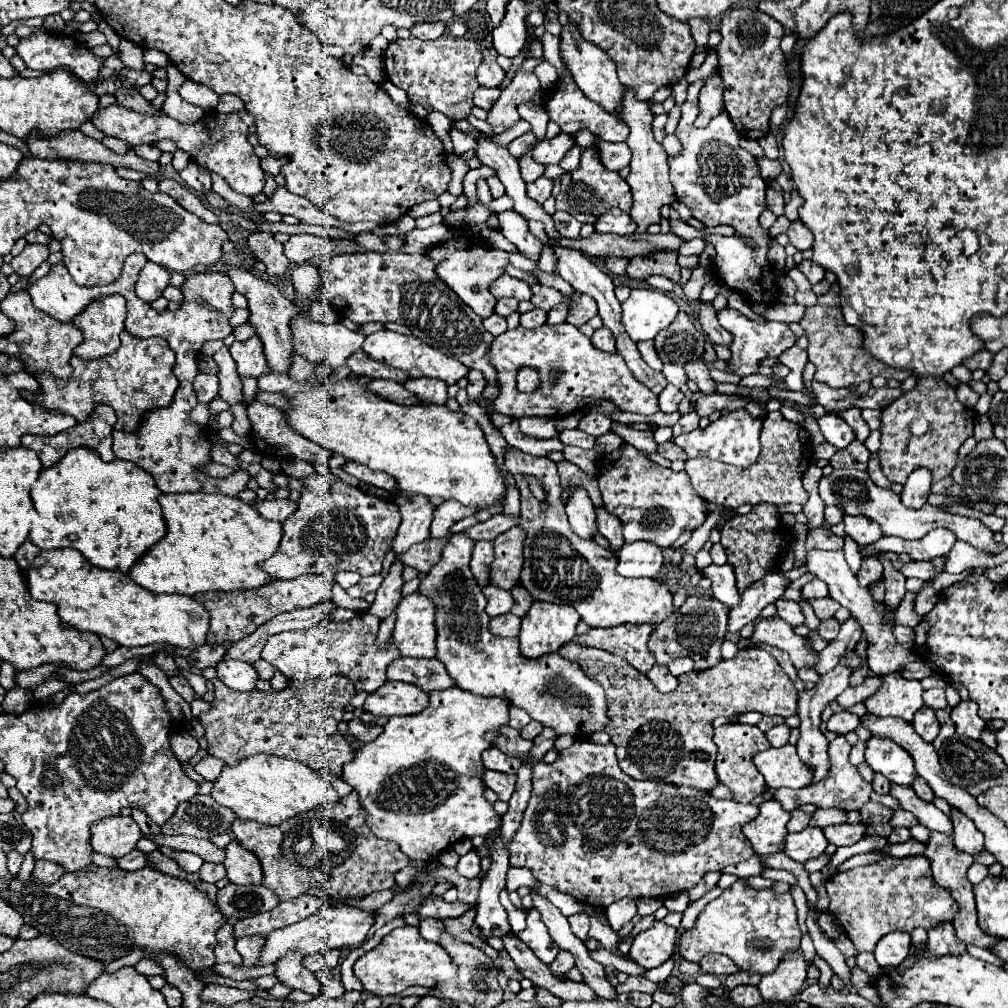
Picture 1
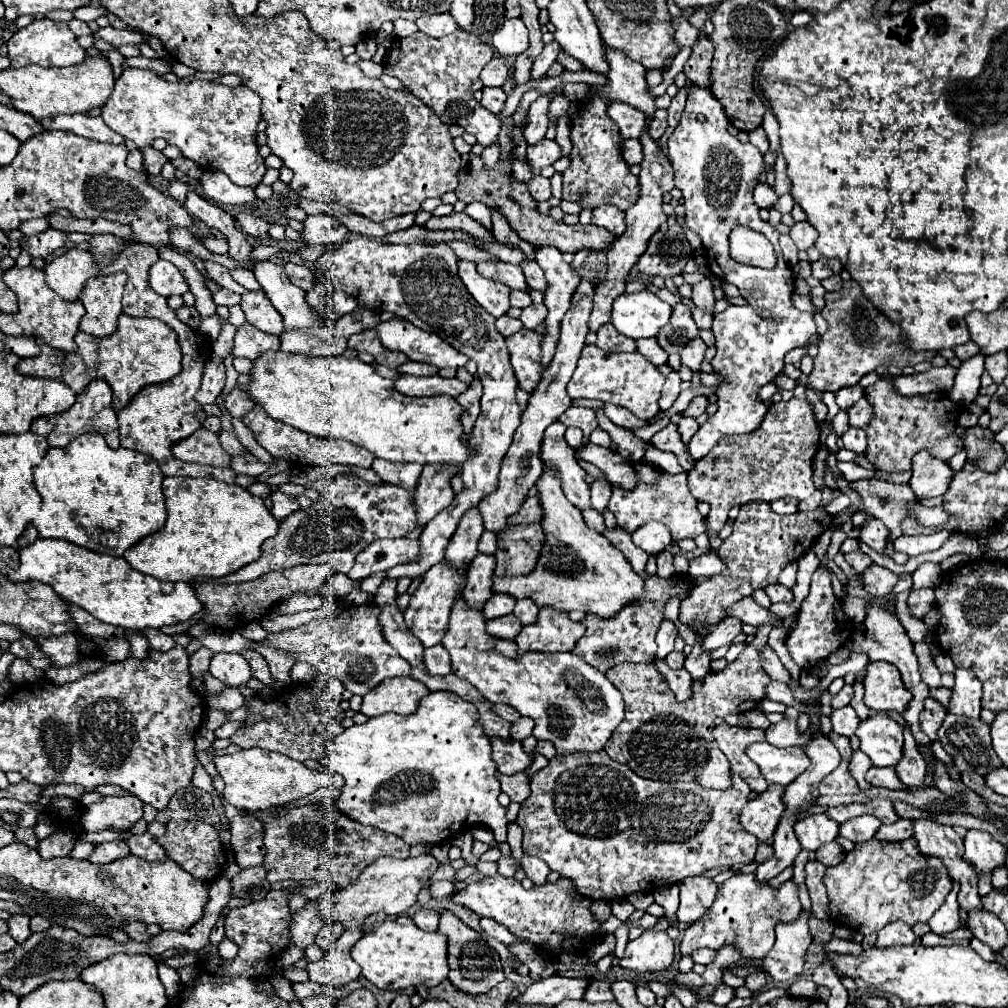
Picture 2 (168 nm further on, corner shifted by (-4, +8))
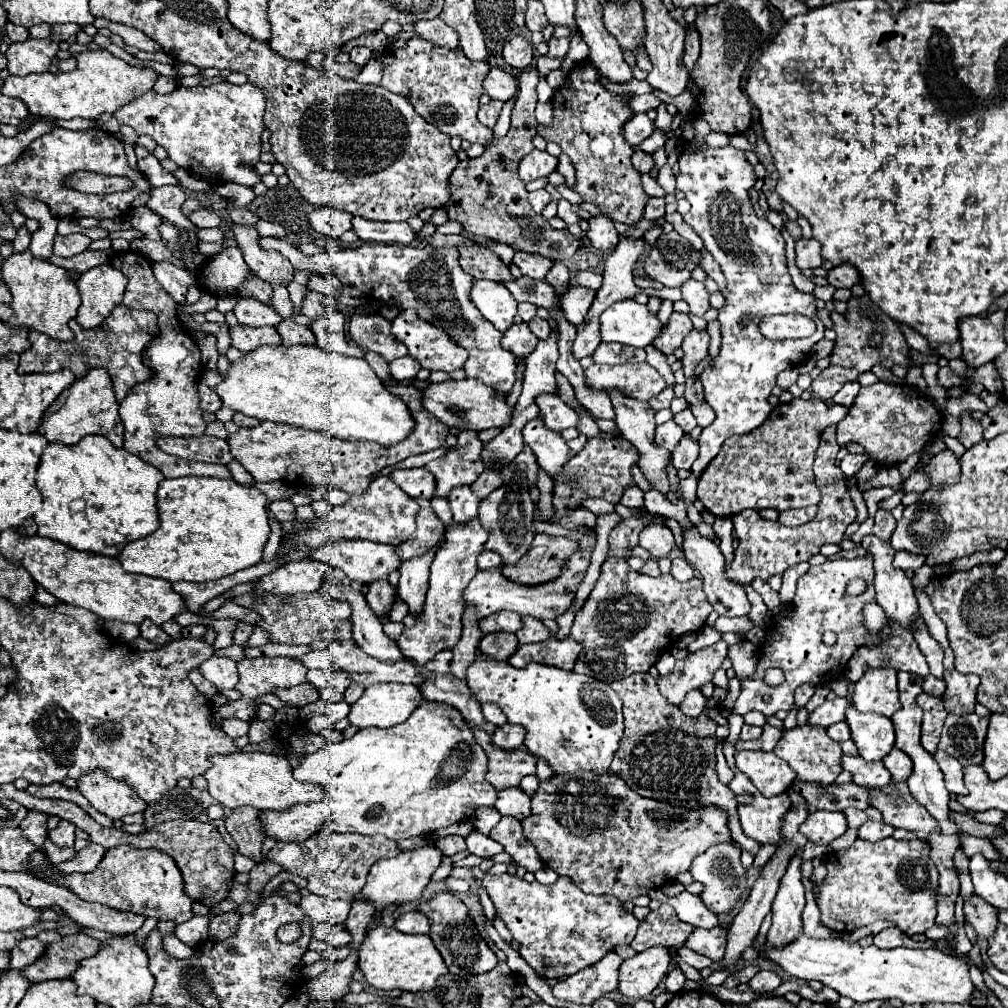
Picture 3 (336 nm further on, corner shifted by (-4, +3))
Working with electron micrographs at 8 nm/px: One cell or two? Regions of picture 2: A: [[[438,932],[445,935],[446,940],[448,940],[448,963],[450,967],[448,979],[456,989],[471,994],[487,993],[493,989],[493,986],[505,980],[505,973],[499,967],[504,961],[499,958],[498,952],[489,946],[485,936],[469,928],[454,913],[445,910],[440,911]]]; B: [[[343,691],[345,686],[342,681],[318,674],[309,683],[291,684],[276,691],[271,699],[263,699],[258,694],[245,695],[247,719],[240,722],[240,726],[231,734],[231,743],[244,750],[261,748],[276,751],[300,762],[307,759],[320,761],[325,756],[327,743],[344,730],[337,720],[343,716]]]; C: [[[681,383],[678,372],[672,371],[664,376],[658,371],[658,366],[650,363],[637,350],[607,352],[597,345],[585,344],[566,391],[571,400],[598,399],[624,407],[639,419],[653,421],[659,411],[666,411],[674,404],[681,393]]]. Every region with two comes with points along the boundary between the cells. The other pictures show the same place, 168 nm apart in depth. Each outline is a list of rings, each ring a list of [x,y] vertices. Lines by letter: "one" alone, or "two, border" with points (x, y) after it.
A: one
B: one
C: two, border (666, 376), (657, 402), (660, 410)

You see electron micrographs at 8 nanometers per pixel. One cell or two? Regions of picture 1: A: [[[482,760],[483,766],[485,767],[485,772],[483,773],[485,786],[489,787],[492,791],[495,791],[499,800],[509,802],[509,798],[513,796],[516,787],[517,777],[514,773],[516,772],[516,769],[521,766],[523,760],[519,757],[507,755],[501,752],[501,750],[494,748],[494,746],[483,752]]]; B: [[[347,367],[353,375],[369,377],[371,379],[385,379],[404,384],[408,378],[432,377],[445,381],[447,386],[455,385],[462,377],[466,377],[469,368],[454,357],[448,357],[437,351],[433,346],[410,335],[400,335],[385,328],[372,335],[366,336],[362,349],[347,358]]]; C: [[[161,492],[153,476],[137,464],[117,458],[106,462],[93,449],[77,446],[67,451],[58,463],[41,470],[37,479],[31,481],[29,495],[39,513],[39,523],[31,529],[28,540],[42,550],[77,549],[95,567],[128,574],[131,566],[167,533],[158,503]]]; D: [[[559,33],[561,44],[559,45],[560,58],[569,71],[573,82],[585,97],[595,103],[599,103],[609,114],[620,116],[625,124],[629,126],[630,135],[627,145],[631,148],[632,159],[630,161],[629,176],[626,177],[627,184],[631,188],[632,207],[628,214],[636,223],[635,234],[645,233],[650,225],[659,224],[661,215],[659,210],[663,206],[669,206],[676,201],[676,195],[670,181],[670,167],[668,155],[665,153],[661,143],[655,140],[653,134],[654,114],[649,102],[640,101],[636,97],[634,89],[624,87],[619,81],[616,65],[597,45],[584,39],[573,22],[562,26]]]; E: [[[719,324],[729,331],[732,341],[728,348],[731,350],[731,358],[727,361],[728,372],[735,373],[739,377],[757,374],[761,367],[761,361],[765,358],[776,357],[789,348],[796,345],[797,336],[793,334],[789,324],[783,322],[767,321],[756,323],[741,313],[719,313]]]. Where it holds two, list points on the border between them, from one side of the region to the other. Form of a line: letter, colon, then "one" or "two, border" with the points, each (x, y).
A: two, border (485, 770), (490, 769), (513, 774)
B: two, border (362, 347), (375, 360), (400, 368), (409, 377)
C: one
D: two, border (624, 87), (620, 102), (615, 108), (615, 112), (618, 115)
E: one

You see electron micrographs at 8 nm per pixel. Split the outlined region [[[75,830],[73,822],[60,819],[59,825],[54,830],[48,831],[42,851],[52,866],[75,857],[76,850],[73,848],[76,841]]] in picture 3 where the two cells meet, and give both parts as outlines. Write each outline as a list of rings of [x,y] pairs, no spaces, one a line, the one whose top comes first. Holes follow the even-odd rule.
[[[60,819],[59,825],[54,830],[48,831],[49,839],[54,842],[54,845],[73,847],[76,841],[75,830],[76,826],[73,822]]]
[[[49,835],[46,836],[45,843],[42,846],[42,851],[52,866],[62,864],[62,862],[67,862],[67,860],[71,860],[75,857],[76,854],[76,850],[73,847],[54,845],[54,842],[50,841]]]

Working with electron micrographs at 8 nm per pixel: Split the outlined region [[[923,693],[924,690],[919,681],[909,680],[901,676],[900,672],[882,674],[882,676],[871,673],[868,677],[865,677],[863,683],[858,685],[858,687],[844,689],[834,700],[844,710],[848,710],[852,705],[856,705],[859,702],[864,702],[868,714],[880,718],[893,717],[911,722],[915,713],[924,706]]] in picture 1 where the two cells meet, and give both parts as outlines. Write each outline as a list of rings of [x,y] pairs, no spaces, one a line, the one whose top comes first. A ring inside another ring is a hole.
[[[900,672],[882,674],[881,680],[877,691],[865,699],[868,714],[911,722],[915,713],[924,706],[921,683],[901,676]]]
[[[870,674],[865,677],[863,683],[855,687],[848,687],[834,699],[844,709],[848,710],[852,705],[856,705],[859,702],[865,702],[874,691],[877,691],[878,686],[881,686],[881,676]]]

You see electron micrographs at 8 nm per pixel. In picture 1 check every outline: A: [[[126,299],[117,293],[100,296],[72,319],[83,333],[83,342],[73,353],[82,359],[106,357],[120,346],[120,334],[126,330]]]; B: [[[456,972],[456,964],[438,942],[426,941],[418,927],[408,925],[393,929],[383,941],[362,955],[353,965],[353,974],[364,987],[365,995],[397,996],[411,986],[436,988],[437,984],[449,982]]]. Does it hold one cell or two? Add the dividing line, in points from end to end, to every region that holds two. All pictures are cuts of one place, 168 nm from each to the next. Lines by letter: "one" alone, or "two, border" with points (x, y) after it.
A: one
B: one

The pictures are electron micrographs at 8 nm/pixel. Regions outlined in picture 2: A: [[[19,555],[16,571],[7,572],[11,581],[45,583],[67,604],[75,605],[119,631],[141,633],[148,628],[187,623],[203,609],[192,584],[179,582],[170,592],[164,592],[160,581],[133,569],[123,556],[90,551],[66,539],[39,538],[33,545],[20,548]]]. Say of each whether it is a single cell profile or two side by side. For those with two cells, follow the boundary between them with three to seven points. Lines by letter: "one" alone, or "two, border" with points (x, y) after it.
A: one

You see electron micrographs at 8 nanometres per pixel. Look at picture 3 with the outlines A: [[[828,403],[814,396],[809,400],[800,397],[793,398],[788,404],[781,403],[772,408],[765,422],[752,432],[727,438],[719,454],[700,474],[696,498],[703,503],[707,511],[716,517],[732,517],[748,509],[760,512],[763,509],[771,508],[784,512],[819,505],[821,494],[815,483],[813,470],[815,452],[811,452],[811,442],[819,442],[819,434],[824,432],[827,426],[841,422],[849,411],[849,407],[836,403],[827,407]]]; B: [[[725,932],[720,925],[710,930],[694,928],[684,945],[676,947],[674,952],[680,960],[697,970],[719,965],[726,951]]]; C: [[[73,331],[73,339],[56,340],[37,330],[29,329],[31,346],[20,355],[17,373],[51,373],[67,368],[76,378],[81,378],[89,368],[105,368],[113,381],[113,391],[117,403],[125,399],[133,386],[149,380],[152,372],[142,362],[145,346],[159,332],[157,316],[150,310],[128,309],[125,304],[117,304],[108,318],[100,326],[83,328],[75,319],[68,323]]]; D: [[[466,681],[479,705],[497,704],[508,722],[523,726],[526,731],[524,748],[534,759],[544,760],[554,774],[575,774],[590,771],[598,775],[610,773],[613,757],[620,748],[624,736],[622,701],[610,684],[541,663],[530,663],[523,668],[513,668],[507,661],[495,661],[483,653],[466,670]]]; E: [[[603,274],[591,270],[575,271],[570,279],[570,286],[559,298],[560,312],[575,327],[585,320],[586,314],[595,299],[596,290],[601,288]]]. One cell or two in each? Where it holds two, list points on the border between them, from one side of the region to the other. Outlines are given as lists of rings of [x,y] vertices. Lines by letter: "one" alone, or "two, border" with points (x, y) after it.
A: one
B: two, border (684, 945), (706, 956), (713, 965)
C: one
D: one
E: two, border (570, 285), (578, 284), (595, 290)

